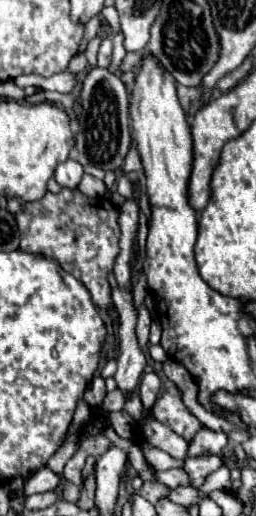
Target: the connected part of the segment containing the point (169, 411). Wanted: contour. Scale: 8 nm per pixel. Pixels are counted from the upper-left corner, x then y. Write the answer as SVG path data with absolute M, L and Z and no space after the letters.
M164 392L164 394L154 402L154 406L150 408L150 414L152 414L158 422L162 422L162 424L166 424L168 428L172 428L172 430L174 430L178 436L182 436L186 442L190 442L190 440L194 438L194 434L204 428L202 422L186 410L186 406L182 404L180 396L172 396L170 392Z

